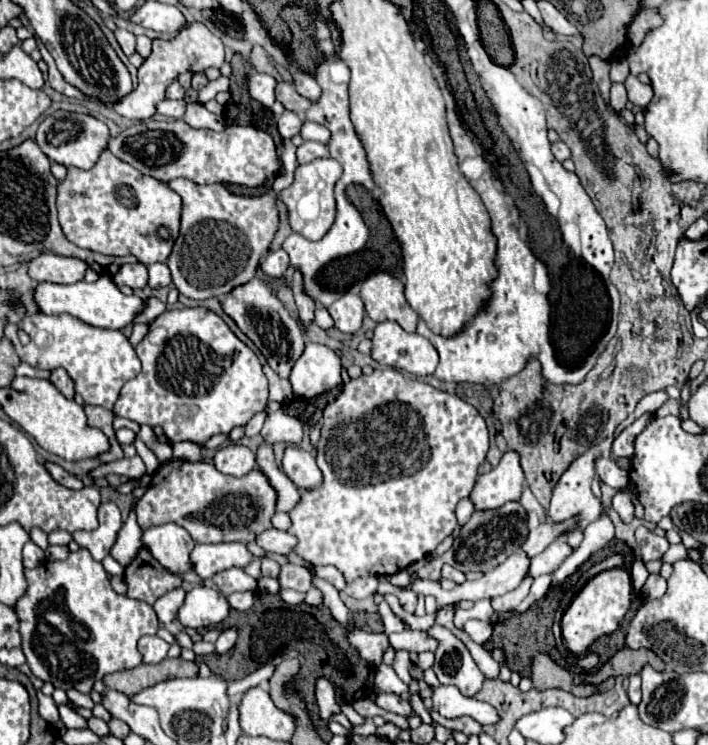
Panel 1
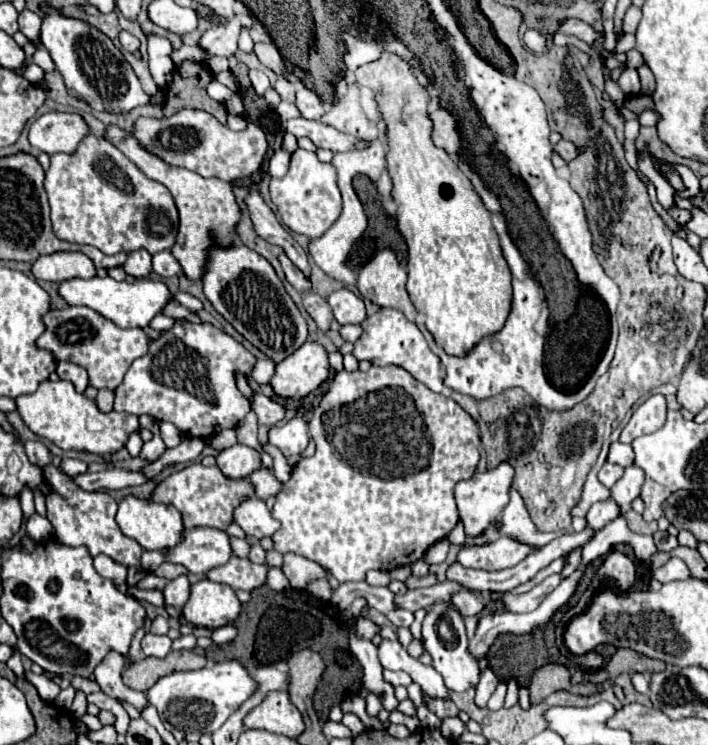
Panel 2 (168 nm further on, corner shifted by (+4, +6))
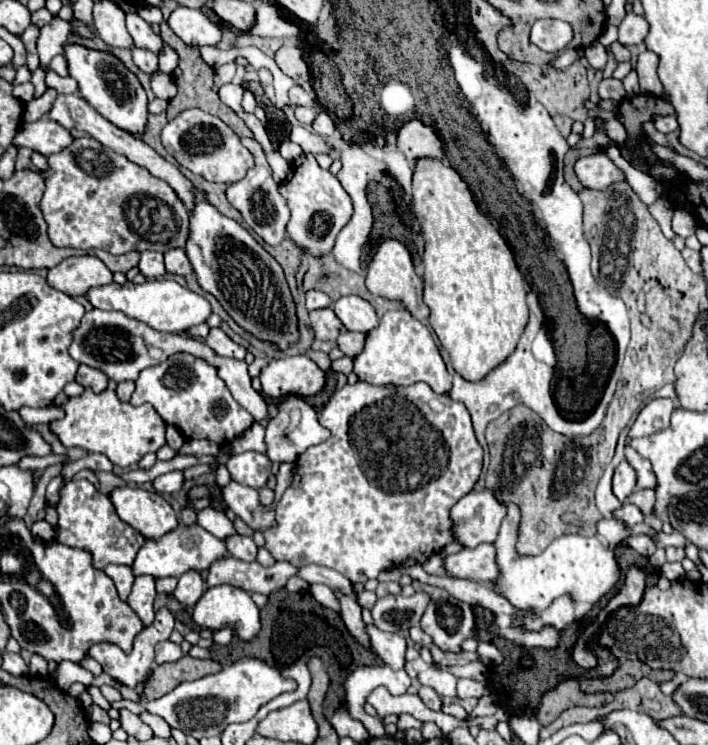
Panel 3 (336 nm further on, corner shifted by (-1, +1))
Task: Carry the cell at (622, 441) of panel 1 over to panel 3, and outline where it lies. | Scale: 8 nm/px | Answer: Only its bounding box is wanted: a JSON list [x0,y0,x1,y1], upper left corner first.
[628,398,674,438]

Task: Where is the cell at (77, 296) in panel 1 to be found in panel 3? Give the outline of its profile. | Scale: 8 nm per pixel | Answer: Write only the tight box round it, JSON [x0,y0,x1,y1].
[86,280,212,332]

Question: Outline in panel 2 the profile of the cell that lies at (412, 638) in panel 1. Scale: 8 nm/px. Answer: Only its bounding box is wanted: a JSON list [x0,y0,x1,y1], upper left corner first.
[355,617,379,639]

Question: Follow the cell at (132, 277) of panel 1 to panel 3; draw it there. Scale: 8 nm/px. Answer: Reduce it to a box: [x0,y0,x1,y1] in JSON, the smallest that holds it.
[138,252,166,278]

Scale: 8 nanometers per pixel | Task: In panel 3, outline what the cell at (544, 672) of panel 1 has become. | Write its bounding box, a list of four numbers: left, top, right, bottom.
[536,678,604,724]

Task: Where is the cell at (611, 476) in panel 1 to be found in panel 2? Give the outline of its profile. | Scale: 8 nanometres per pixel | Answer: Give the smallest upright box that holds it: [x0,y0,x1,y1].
[599,463,623,487]

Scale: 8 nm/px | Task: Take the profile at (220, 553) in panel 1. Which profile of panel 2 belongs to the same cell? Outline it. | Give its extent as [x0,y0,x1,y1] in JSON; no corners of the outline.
[141,527,233,575]

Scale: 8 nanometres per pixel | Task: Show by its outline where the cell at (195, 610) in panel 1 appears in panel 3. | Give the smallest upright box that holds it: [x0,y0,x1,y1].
[192,584,260,640]

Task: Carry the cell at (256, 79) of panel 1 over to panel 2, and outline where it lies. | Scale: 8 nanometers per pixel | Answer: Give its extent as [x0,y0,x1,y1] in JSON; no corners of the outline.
[249,71,269,95]

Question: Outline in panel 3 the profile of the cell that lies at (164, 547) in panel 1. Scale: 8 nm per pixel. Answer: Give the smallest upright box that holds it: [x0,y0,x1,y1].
[110,488,178,540]

